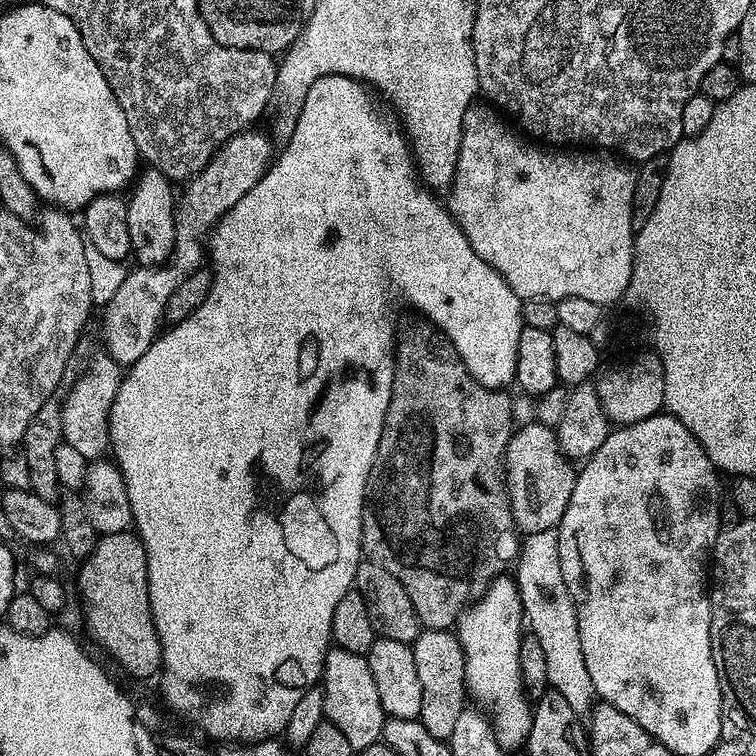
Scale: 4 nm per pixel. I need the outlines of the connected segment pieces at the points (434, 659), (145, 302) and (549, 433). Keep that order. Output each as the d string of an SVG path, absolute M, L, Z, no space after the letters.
M446 628L421 631L420 637L413 640L411 645L414 667L418 670L418 682L422 686L422 710L418 718L422 726L426 726L430 734L434 734L434 738L451 741L458 714L462 714L466 707L464 647L460 645L455 631Z
M133 267L108 304L103 305L104 312L104 346L103 351L118 365L131 366L143 360L146 350L161 335L160 323L164 318L160 314L152 314L152 302L162 298L159 287L152 288L154 277L144 268Z
M533 422L521 424L513 431L504 451L506 487L512 502L512 517L517 529L527 534L538 530L550 530L560 523L562 514L574 494L577 469L560 450L560 443L551 427Z

